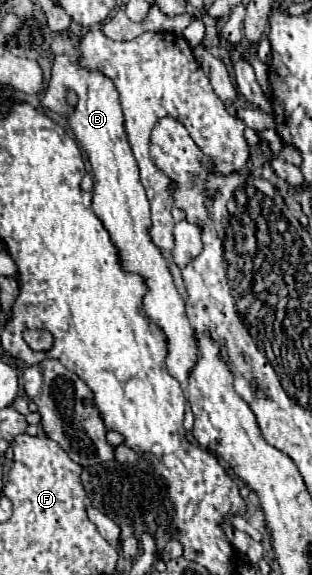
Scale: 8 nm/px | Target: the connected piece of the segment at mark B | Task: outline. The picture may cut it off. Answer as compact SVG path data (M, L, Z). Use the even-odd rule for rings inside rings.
M68 32L56 34L52 38L50 50L54 54L52 78L46 92L42 94L42 102L46 108L58 112L68 120L74 136L88 154L88 160L92 164L92 176L96 180L92 192L92 210L108 230L112 244L120 254L120 266L126 272L134 272L144 278L148 292L142 298L142 306L146 316L156 322L156 326L160 326L166 336L166 368L180 384L186 384L192 366L196 366L198 360L198 344L194 338L194 328L190 326L184 312L184 300L172 282L168 258L150 238L150 204L140 184L136 160L132 156L132 148L128 146L128 136L124 134L124 116L120 110L116 86L104 74L80 66L80 50L76 46L76 38L72 38ZM68 90L76 92L76 106L70 106L66 102Z

